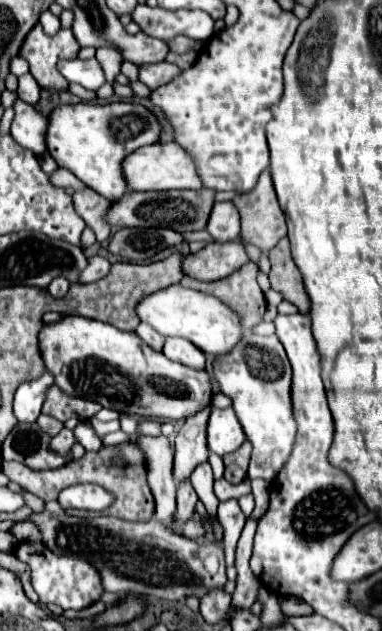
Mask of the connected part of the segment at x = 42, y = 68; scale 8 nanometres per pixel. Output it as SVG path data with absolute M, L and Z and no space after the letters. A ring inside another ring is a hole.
M37 24L29 36L25 38L19 56L25 58L31 66L31 74L37 80L41 88L67 88L67 80L59 74L57 62L61 58L77 58L79 44L75 42L75 36L69 28L61 28L57 34L47 36L43 32L43 26Z

